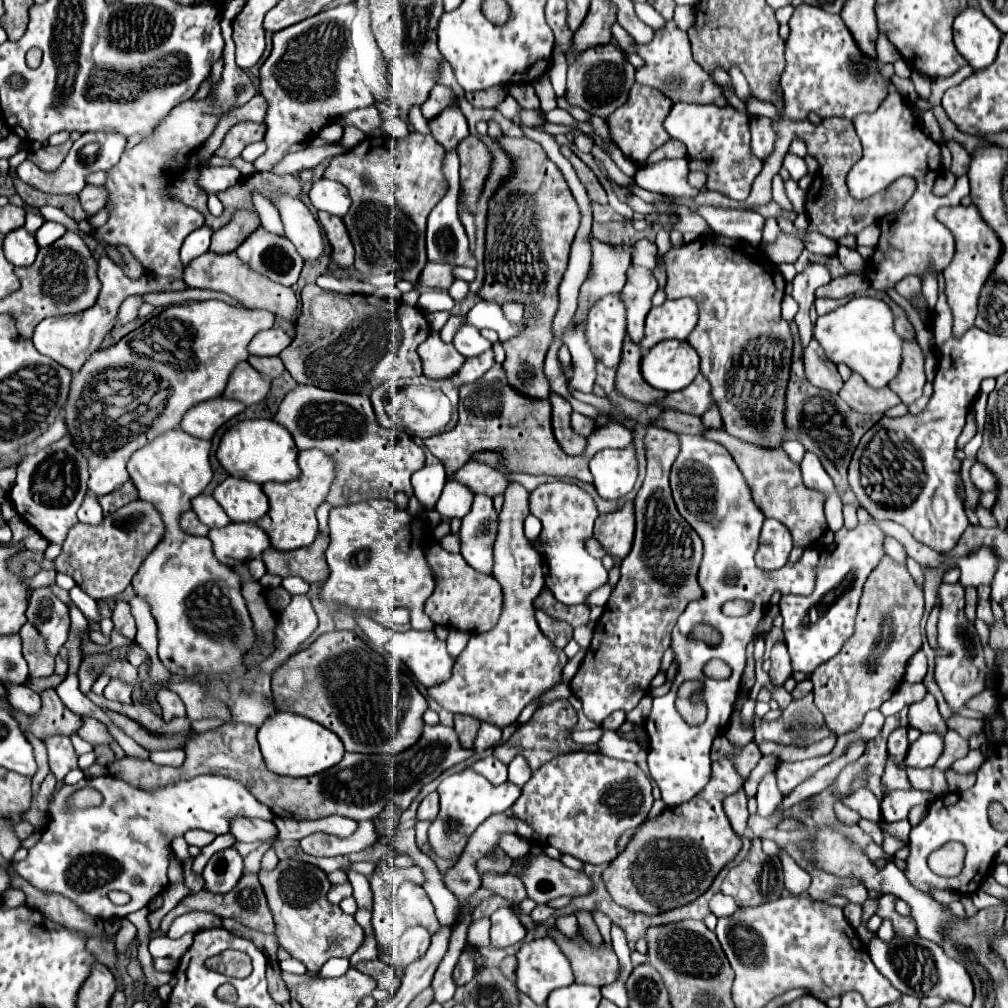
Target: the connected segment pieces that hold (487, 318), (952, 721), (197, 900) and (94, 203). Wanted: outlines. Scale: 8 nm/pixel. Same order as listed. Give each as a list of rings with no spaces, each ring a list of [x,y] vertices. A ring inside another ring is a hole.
[[[478,301],[466,315],[466,321],[470,325],[474,325],[476,329],[494,329],[500,335],[500,341],[506,341],[514,335],[520,333],[520,329],[530,321],[530,313],[524,315],[524,319],[518,325],[512,325],[504,313],[502,307],[498,303],[490,303],[490,301]]]
[[[954,715],[954,717],[948,717],[948,719],[946,719],[946,725],[948,725],[950,729],[958,731],[964,739],[968,739],[970,735],[982,731],[984,721],[982,721],[982,719],[964,719],[964,717]]]
[[[244,875],[240,881],[238,881],[238,885],[236,885],[236,889],[232,889],[230,893],[226,893],[226,895],[218,895],[218,893],[210,893],[210,891],[198,891],[198,893],[192,893],[192,895],[188,895],[188,897],[184,897],[164,919],[162,919],[162,933],[166,933],[168,931],[168,927],[170,927],[170,923],[176,919],[176,917],[180,917],[180,915],[184,915],[184,913],[190,913],[190,911],[208,911],[208,913],[214,913],[214,915],[218,915],[218,917],[222,917],[222,919],[226,919],[226,917],[230,917],[230,919],[234,919],[234,921],[238,921],[238,923],[242,923],[242,925],[246,925],[246,927],[250,927],[250,929],[256,929],[256,931],[260,931],[260,933],[274,933],[274,921],[272,921],[272,915],[270,915],[270,911],[268,911],[268,903],[266,903],[266,897],[264,897],[264,891],[262,891],[262,885],[260,885],[260,881],[258,881],[258,875]]]
[[[86,185],[80,191],[80,203],[82,209],[86,211],[86,215],[96,215],[104,205],[106,205],[106,189],[104,187],[94,187],[94,185]]]

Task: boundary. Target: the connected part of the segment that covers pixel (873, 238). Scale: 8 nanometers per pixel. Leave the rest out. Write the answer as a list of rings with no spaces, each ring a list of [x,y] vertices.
[[[878,225],[866,227],[864,231],[860,231],[860,233],[856,235],[856,243],[858,243],[858,245],[868,245],[868,247],[876,247],[878,239],[880,239],[880,229],[878,229]]]

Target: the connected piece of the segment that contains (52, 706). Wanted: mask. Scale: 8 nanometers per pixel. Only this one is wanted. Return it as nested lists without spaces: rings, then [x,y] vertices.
[[[50,687],[43,691],[42,709],[38,715],[28,719],[24,713],[14,711],[22,731],[32,731],[38,739],[46,739],[48,735],[74,735],[82,727],[82,717],[72,713],[58,697],[56,689]]]

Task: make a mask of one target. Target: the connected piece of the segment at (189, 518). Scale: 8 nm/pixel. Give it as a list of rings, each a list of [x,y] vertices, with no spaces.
[[[186,511],[182,517],[180,517],[180,529],[182,531],[186,531],[188,535],[208,535],[208,527],[204,527],[200,521],[198,521],[198,517],[196,517],[196,513],[194,511]]]

